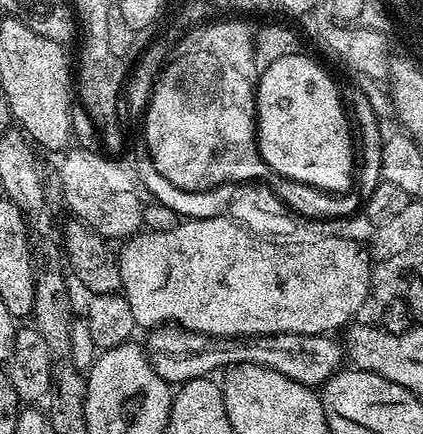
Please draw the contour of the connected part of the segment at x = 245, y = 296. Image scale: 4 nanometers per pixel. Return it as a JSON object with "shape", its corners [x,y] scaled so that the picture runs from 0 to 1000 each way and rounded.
{"shape":[[[541,498],[515,502],[463,505],[423,509],[407,535],[329,535],[314,546],[296,551],[277,578],[279,615],[284,618],[284,645],[288,647],[286,675],[296,680],[303,700],[312,710],[312,728],[319,730],[329,753],[381,753],[385,747],[418,747],[440,760],[459,760],[463,767],[492,770],[499,779],[608,779],[615,770],[766,770],[778,772],[780,760],[806,763],[825,753],[839,740],[837,733],[856,714],[856,703],[868,700],[875,687],[865,673],[865,599],[846,581],[844,567],[825,558],[797,551],[754,553],[738,567],[700,567],[700,571],[643,571],[619,560],[617,546],[600,548],[589,528],[565,521]]]}

